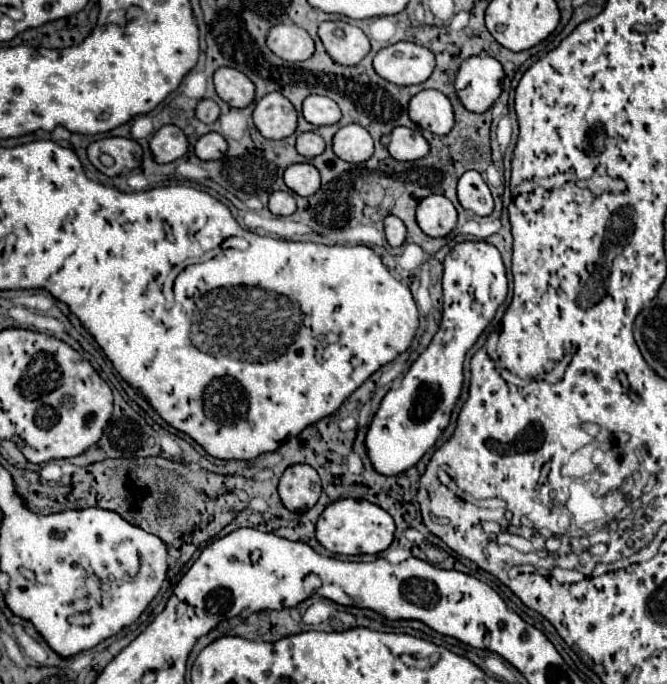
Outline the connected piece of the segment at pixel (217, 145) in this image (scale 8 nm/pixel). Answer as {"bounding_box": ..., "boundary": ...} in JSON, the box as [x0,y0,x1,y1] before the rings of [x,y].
{"bounding_box":[194,133,228,161],"boundary":[[[206,133],[206,135],[202,135],[198,139],[194,151],[204,161],[220,159],[228,151],[228,143],[226,143],[226,139],[220,133]]]}

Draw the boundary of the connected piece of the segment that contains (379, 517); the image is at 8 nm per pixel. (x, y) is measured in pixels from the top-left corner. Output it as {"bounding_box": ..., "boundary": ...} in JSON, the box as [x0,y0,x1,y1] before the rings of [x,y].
{"bounding_box":[316,499,394,555],"boundary":[[[338,499],[330,503],[316,521],[316,539],[338,555],[376,555],[390,547],[394,539],[394,519],[378,505],[366,499]]]}

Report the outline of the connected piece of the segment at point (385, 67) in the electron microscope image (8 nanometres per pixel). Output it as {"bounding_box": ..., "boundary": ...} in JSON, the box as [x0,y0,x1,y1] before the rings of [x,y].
{"bounding_box":[374,41,434,85],"boundary":[[[410,41],[384,47],[374,57],[376,73],[394,85],[424,83],[432,75],[434,65],[432,51]]]}

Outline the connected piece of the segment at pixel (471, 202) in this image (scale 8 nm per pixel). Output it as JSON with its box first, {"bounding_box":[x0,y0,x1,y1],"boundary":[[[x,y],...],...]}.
{"bounding_box":[458,171,494,215],"boundary":[[[466,171],[458,181],[458,201],[476,215],[490,215],[494,209],[492,193],[478,171]]]}

